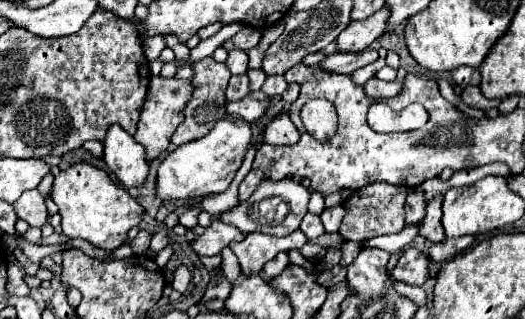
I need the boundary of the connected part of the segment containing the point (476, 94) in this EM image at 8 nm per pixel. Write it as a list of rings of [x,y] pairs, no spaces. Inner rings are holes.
[[[473,85],[463,89],[461,99],[463,99],[463,103],[467,103],[469,107],[475,107],[475,109],[481,109],[481,111],[493,109],[493,107],[497,107],[497,105],[501,103],[499,99],[487,99],[487,97],[483,97],[481,89],[479,89],[479,87],[473,87]]]

